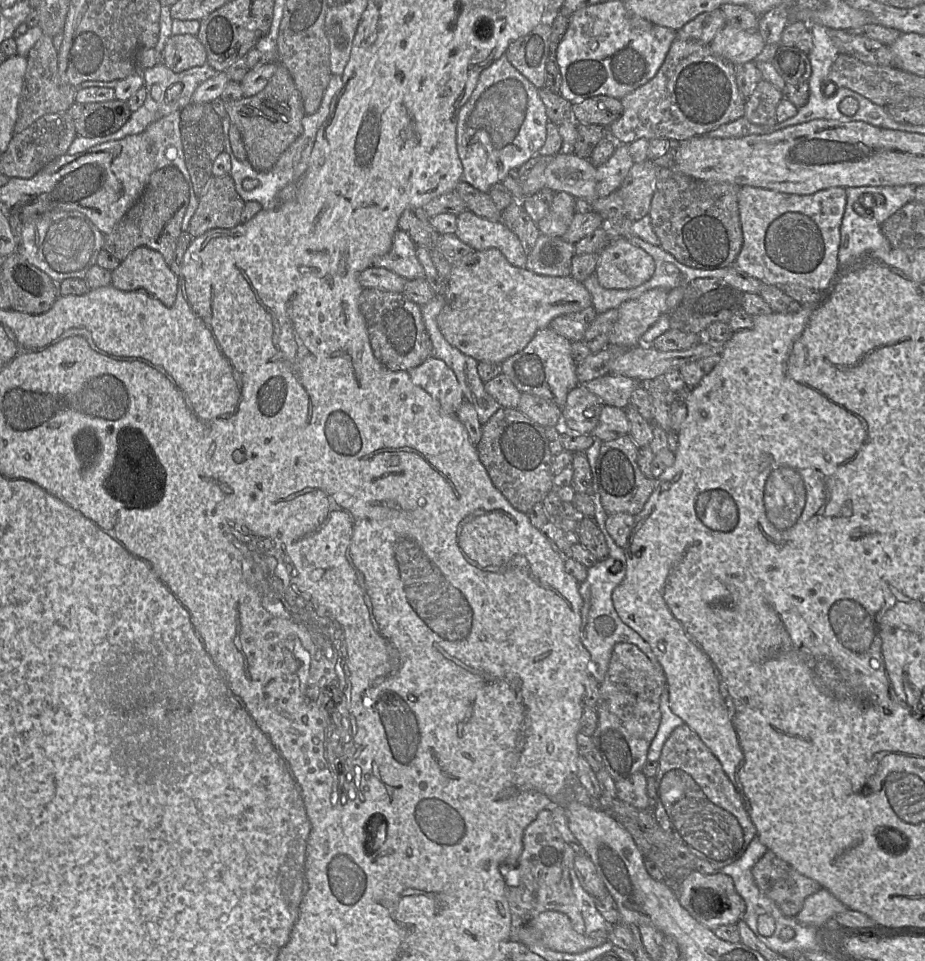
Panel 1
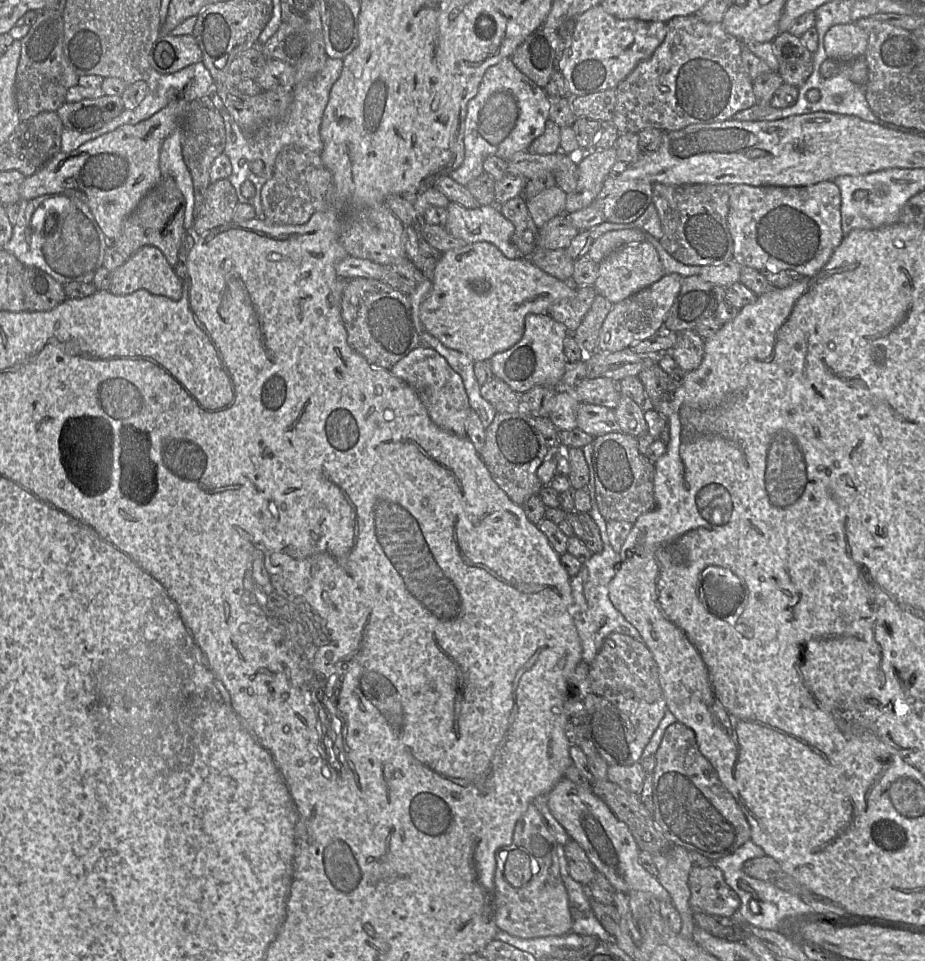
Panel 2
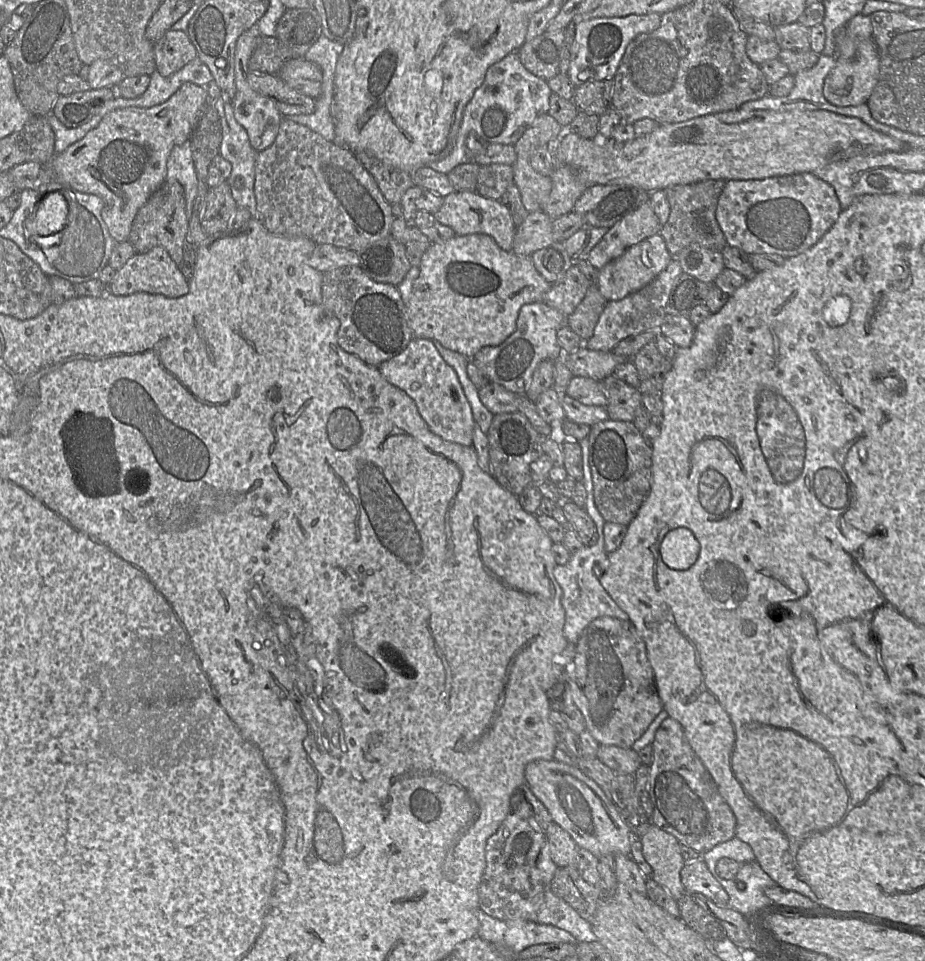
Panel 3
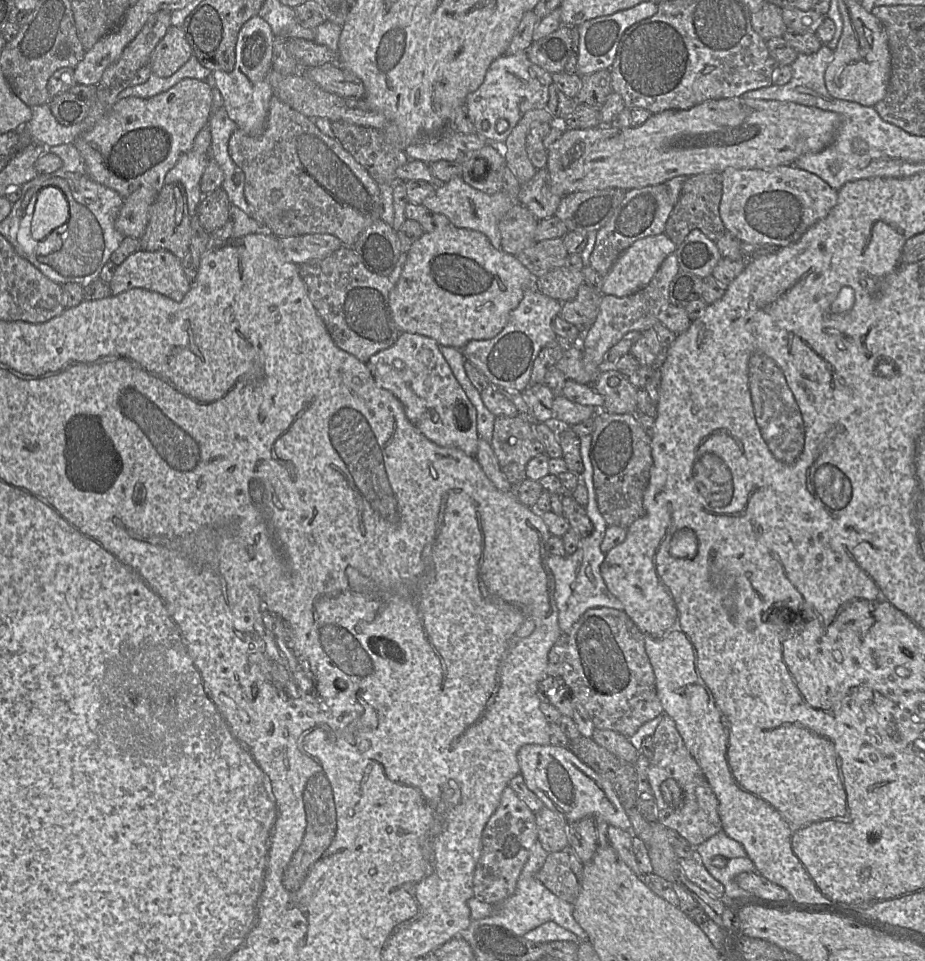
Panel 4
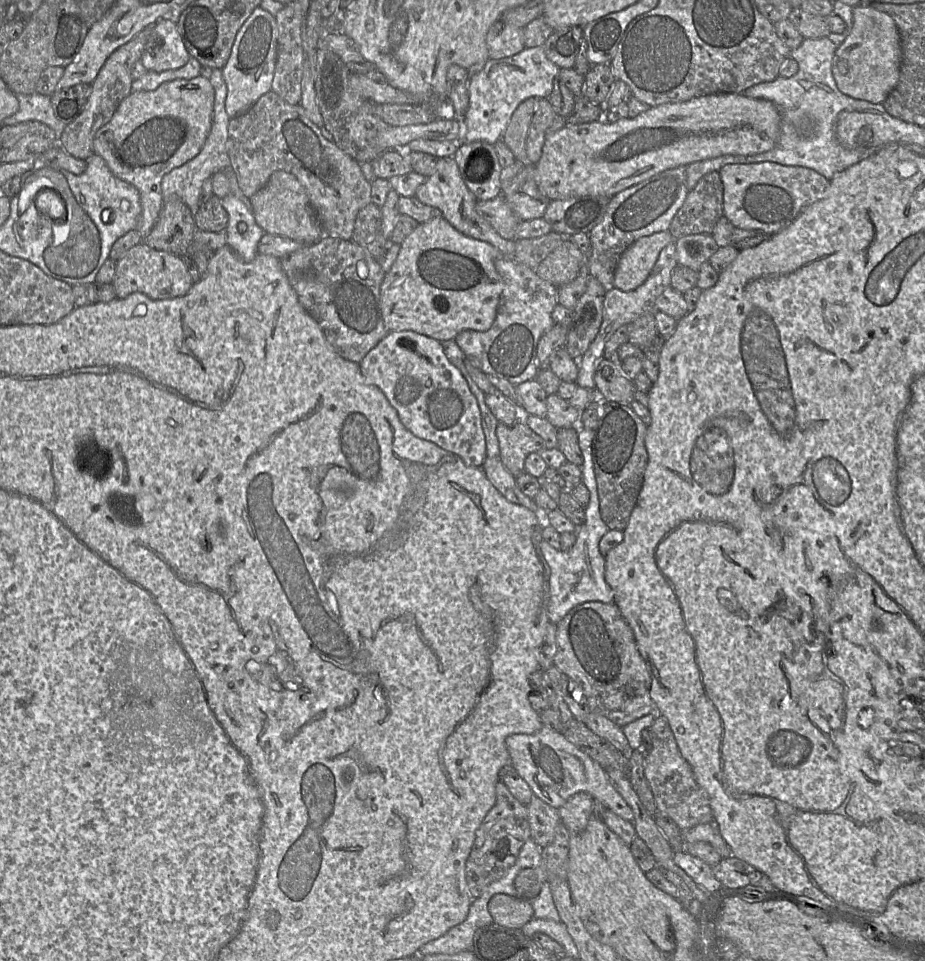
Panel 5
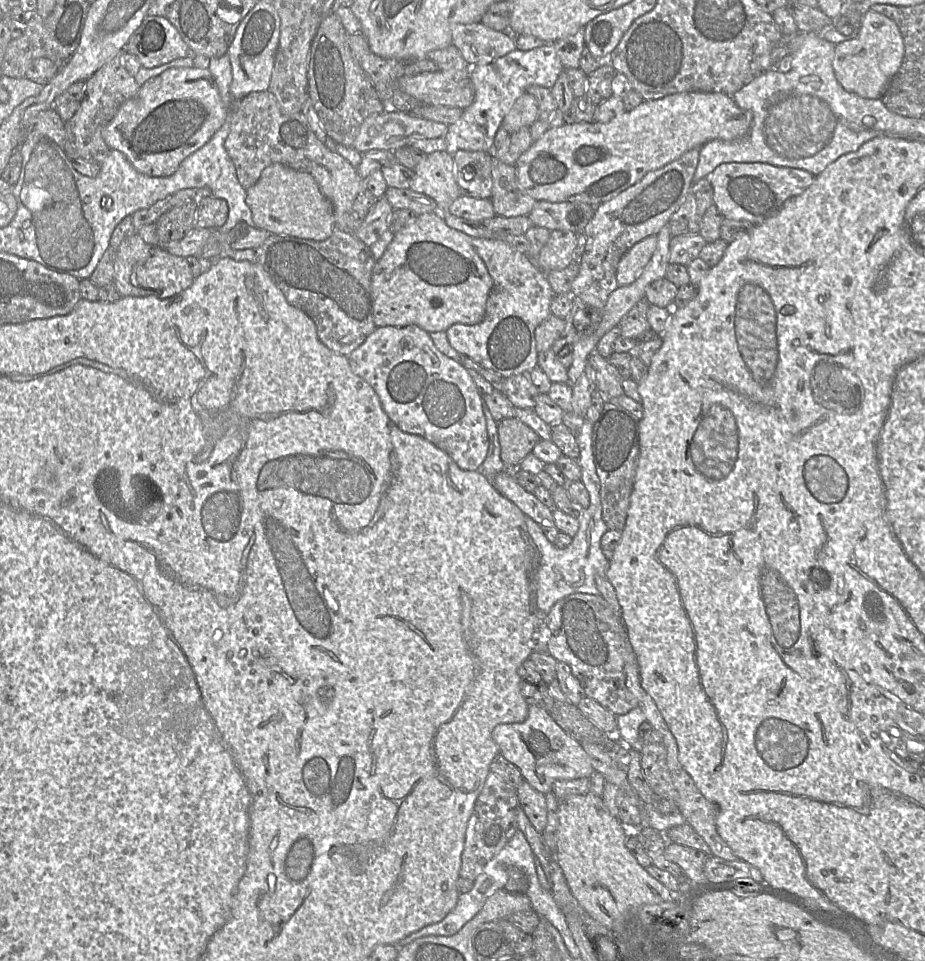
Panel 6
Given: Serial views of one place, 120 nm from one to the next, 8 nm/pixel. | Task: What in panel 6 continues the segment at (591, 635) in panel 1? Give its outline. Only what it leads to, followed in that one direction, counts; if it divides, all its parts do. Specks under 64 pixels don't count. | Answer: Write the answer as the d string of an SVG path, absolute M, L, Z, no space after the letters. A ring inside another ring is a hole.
M584 420L577 426L577 444L580 456L578 463L581 468L581 481L590 495L590 505L579 516L579 529L572 538L572 542L565 549L558 549L544 535L541 525L532 518L526 517L528 532L535 543L540 560L536 570L537 607L544 614L548 614L553 605L560 599L574 593L600 595L595 576L606 577L610 561L601 549L601 538L609 530L602 519L602 503L600 498L600 480L592 454L592 429L594 422Z

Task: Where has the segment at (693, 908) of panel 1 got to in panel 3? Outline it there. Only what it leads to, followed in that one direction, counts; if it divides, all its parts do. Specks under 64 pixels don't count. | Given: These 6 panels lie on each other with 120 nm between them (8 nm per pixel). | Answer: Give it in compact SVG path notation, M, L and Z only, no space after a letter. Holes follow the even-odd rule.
M703 859L685 861L681 870L686 893L701 893L721 907L729 905L729 895L712 875Z

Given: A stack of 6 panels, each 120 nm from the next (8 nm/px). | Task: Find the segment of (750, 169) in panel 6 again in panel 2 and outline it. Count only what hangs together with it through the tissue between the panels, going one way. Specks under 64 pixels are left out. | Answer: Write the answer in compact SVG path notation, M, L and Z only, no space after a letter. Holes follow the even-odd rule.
M829 180L802 187L734 185L727 223L733 239L733 259L741 266L772 273L792 270L812 277L843 240L841 192Z

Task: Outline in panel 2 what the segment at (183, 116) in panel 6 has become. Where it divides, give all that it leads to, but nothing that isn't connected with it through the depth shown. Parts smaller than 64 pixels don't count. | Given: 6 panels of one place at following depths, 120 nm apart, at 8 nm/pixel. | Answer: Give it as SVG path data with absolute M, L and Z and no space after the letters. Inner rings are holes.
M173 98L166 107L144 121L135 125L122 125L84 143L71 152L60 151L32 176L24 179L19 189L21 200L31 200L49 194L66 194L76 197L89 207L108 241L115 241L121 234L126 218L134 211L142 198L161 180L160 151L162 144L175 129L188 103L183 98Z

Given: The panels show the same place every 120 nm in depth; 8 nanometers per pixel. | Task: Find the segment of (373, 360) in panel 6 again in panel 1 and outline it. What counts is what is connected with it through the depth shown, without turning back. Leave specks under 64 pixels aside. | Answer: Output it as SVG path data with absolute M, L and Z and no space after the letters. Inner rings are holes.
M430 357L408 373L414 384L439 402L445 414L456 416L465 398L455 373L443 360Z

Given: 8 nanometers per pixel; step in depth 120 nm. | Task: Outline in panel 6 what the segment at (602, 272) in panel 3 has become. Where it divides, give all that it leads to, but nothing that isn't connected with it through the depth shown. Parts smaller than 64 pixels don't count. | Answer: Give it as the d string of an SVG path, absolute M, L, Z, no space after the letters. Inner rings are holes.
M657 235L648 236L633 245L620 259L617 267L619 286L632 284L642 273L657 247Z

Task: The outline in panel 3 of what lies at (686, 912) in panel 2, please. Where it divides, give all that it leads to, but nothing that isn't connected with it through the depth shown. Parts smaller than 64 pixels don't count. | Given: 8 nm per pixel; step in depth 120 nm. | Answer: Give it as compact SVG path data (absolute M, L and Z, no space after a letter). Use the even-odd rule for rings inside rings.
M654 824L640 840L645 859L653 869L651 877L678 901L686 893L681 880L685 860L679 841Z

